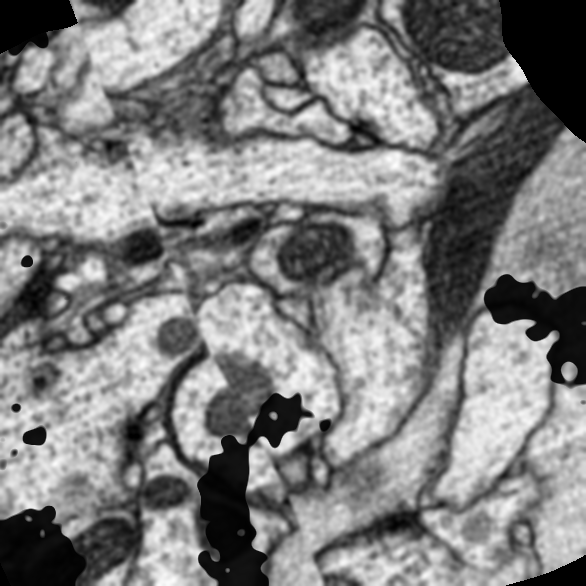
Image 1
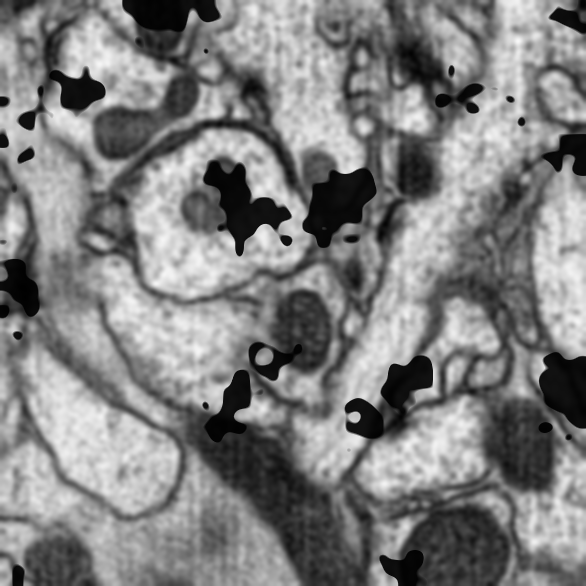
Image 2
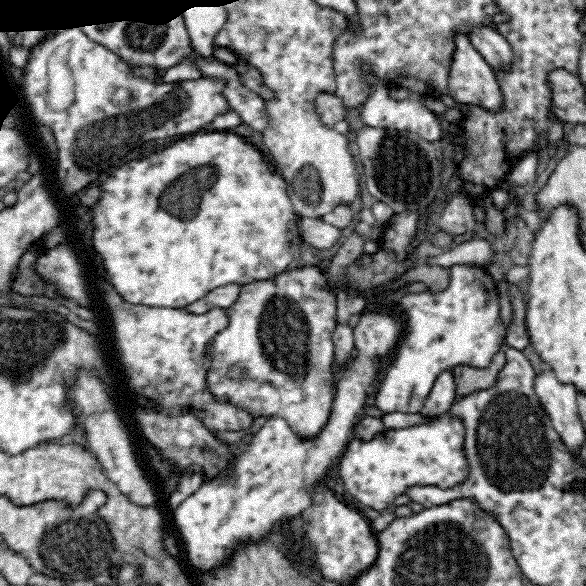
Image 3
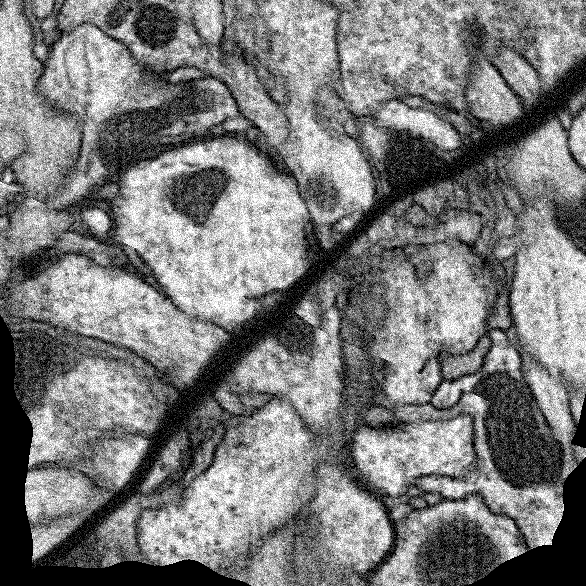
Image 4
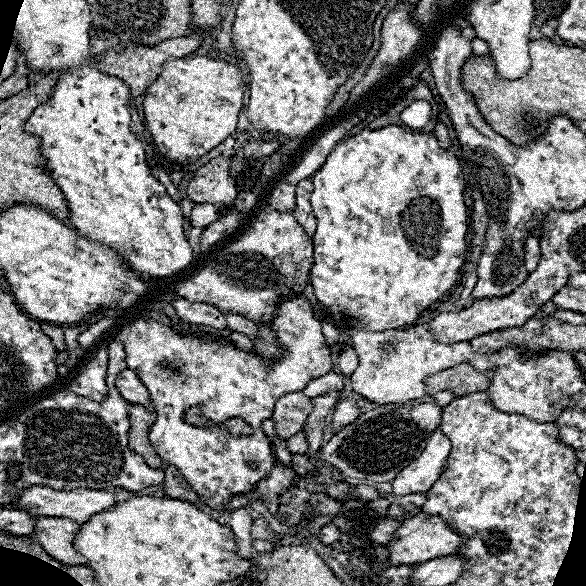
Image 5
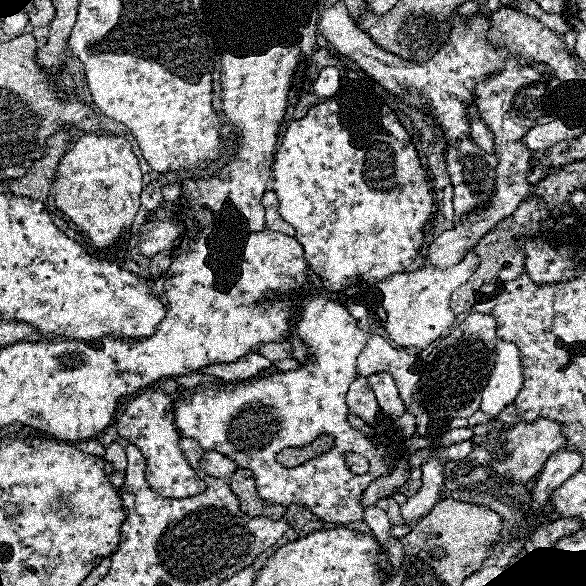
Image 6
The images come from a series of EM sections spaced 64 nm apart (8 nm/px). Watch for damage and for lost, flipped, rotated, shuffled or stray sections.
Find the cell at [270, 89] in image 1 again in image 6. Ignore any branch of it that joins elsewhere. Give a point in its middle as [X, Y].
[215, 465]

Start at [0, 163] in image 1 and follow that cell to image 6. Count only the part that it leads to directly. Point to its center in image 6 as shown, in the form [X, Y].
[543, 538]

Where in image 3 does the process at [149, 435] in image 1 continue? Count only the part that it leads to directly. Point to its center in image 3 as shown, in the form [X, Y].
[230, 120]

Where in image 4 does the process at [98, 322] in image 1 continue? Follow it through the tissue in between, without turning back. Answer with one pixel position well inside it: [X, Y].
[331, 109]

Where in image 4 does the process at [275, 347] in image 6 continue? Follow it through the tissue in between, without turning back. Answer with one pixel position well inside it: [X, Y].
[328, 290]

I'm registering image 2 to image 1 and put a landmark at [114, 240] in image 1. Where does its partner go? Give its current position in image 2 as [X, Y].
[432, 152]

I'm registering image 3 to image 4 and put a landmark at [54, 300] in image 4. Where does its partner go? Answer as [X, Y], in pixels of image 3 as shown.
[66, 276]

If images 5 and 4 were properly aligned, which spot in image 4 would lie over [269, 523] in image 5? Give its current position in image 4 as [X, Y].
[498, 218]

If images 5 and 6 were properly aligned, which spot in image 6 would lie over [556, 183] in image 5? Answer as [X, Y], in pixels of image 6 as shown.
[472, 67]

